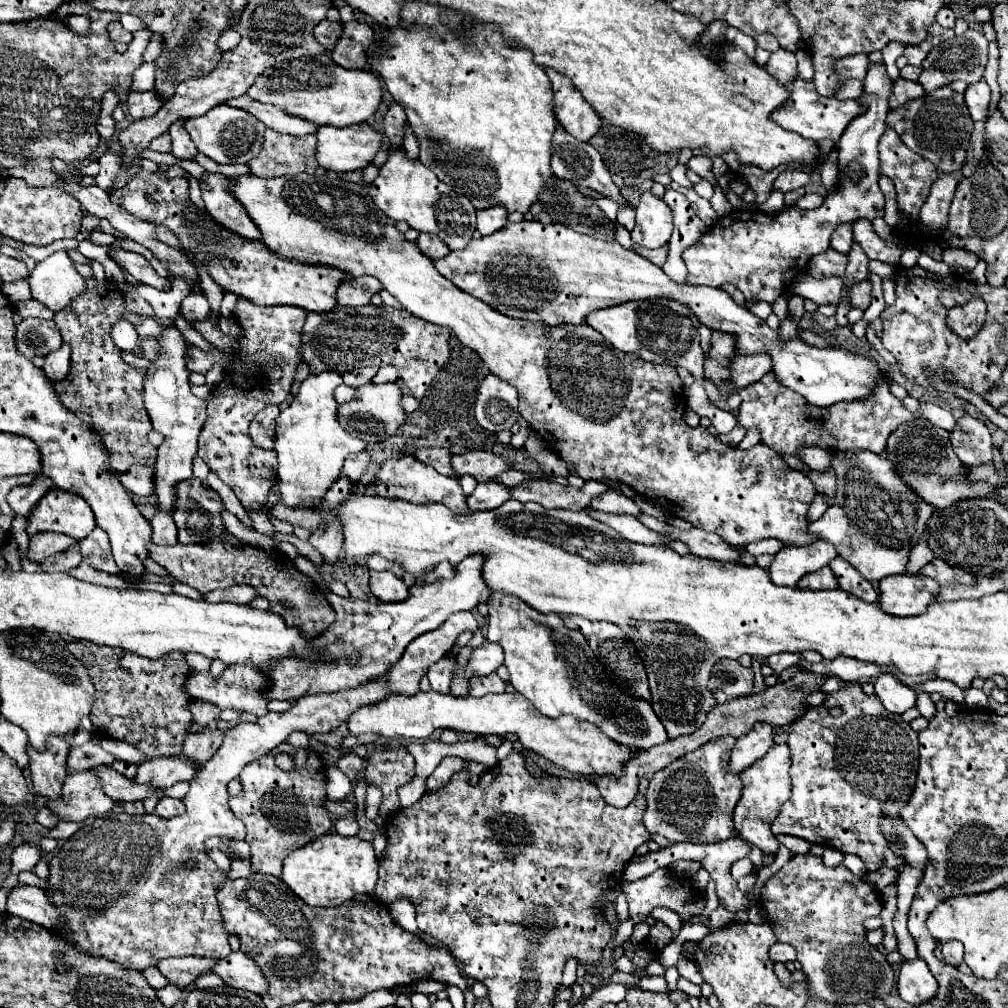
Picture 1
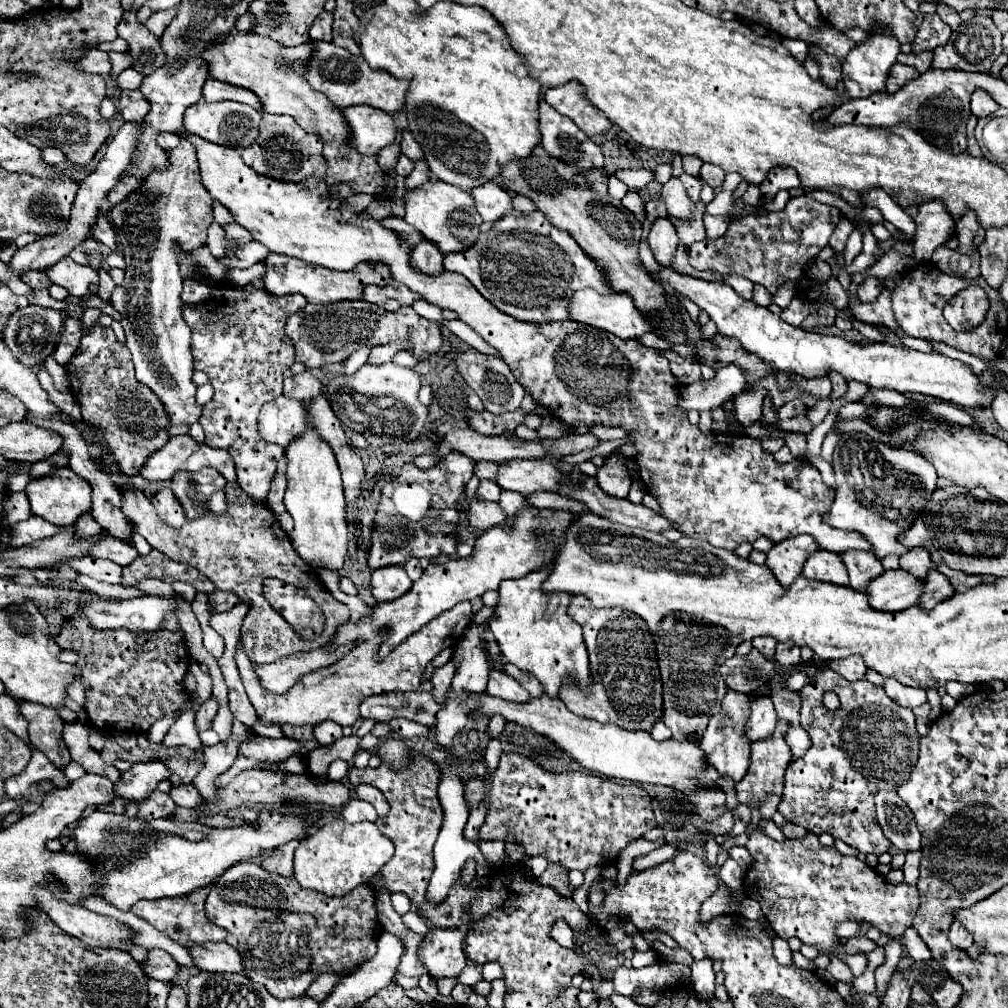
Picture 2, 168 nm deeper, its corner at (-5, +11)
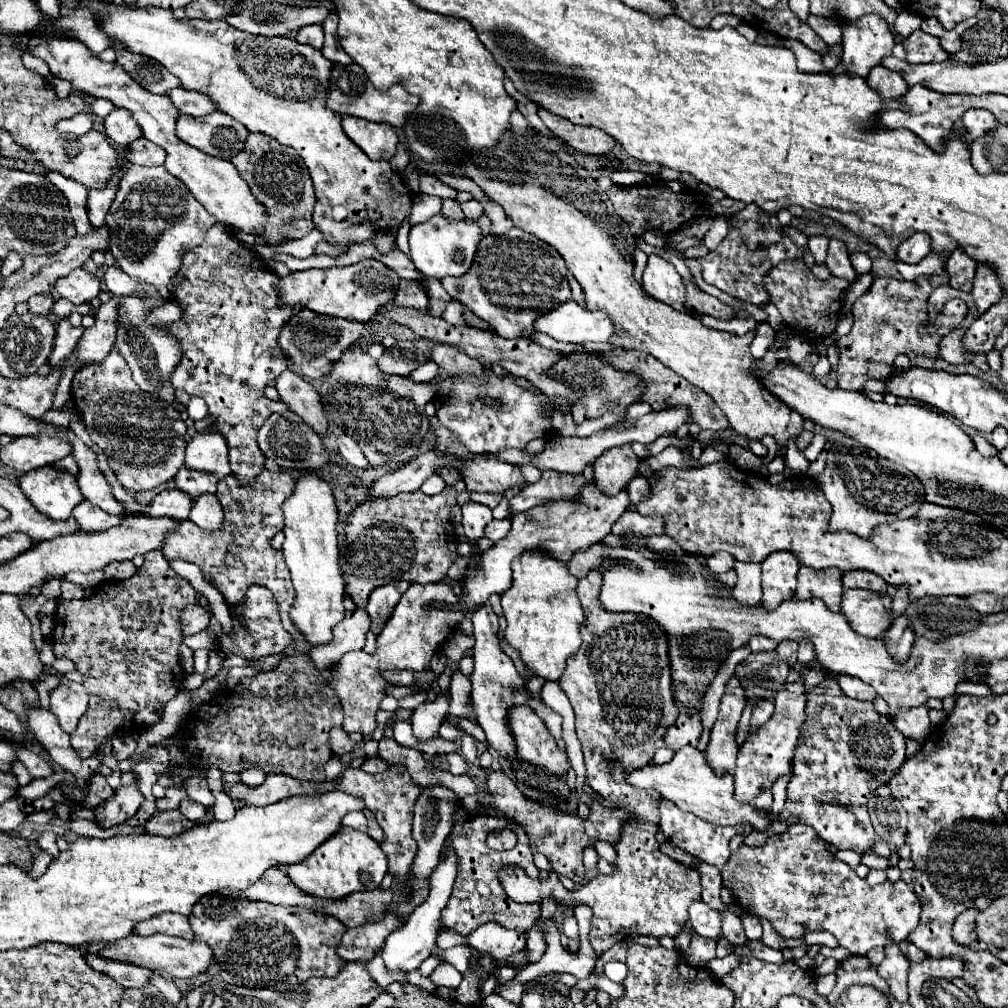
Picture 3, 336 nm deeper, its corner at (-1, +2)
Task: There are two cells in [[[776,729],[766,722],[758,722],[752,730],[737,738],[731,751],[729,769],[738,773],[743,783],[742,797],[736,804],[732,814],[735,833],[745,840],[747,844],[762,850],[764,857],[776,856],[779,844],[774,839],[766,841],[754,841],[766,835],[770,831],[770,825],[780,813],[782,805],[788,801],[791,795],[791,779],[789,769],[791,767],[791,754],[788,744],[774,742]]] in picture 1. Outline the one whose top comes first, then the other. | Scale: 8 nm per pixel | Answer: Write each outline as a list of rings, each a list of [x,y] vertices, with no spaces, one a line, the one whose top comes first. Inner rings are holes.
[[[758,722],[752,730],[737,738],[731,751],[729,769],[740,774],[759,761],[774,746],[776,729],[766,722]]]
[[[774,743],[774,746],[770,747],[764,757],[739,774],[743,783],[743,792],[732,814],[735,833],[747,844],[752,843],[752,846],[755,845],[758,849],[761,849],[766,858],[768,858],[768,855],[770,855],[769,858],[776,856],[776,851],[779,849],[776,837],[766,839],[766,841],[754,841],[754,839],[764,837],[766,831],[770,831],[770,825],[780,813],[782,805],[790,798],[790,767],[791,754],[788,744]]]

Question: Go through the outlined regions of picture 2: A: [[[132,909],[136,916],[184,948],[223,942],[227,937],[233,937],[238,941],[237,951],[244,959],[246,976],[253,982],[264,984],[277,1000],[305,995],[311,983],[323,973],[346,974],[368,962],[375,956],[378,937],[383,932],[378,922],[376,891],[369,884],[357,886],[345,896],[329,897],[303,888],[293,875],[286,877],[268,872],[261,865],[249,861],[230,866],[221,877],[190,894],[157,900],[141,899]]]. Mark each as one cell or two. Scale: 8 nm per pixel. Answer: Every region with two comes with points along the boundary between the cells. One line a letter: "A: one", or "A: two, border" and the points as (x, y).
A: two, border (217, 879), (204, 902), (204, 909), (209, 919), (223, 927), (231, 936)

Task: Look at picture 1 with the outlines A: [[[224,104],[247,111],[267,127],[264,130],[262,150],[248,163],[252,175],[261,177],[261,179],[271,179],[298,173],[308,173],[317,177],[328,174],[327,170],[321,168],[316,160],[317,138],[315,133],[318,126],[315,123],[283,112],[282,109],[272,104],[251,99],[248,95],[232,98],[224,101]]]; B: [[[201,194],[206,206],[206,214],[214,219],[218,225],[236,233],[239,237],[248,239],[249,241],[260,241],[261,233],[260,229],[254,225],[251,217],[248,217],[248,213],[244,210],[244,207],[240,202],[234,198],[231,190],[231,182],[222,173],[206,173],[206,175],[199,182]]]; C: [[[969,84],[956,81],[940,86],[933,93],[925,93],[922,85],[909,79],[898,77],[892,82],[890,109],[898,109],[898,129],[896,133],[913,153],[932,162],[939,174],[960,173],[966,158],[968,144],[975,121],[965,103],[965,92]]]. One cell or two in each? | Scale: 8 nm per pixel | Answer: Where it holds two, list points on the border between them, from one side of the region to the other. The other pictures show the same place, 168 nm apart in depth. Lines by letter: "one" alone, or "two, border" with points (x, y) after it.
A: two, border (267, 128), (292, 135), (314, 134)
B: one
C: two, border (925, 94), (909, 99), (900, 108)

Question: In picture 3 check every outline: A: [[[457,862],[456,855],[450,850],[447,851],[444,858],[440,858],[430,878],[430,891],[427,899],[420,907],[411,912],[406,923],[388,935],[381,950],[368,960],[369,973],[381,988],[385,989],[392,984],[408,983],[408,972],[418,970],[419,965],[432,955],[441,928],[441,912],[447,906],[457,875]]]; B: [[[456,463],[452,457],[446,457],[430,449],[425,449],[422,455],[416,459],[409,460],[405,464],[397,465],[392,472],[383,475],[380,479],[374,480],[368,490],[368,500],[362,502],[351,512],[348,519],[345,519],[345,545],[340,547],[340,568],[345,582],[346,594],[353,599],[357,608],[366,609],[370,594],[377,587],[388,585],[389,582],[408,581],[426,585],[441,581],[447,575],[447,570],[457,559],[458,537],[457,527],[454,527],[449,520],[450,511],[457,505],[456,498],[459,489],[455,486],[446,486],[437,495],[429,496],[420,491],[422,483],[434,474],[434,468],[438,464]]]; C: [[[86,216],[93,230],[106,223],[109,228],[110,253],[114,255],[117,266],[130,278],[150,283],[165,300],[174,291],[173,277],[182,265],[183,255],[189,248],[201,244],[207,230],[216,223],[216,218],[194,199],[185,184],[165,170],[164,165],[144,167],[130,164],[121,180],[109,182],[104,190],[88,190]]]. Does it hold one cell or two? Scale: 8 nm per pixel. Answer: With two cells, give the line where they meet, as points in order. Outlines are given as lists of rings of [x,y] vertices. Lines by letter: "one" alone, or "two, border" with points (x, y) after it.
A: two, border (378, 952), (388, 968), (391, 970), (405, 970), (407, 972)
B: two, border (418, 490), (399, 493), (394, 497), (379, 497), (368, 500)
C: two, border (119, 181), (116, 192), (105, 214), (106, 222)

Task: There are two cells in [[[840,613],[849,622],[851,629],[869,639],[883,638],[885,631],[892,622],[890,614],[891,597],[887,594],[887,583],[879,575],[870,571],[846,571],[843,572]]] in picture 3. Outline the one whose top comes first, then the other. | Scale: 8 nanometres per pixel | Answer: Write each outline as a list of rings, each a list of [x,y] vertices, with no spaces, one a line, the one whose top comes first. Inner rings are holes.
[[[846,571],[843,572],[842,585],[844,589],[859,589],[874,591],[874,594],[887,592],[887,583],[879,575],[870,571]]]
[[[844,589],[840,613],[849,622],[851,629],[869,639],[883,638],[892,622],[889,594],[874,594],[874,591]]]

